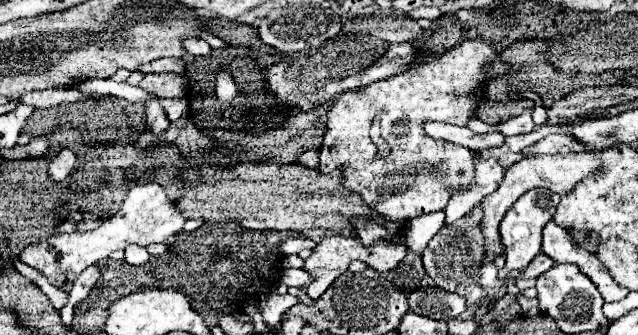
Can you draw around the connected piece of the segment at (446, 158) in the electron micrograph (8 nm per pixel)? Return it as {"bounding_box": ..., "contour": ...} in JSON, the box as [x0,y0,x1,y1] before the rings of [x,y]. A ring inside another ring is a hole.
{"bounding_box":[319,36,509,220],"contour":[[[481,36],[465,40],[447,50],[439,58],[409,68],[405,74],[391,76],[369,86],[339,92],[324,119],[326,132],[319,160],[319,170],[329,174],[337,166],[345,168],[345,186],[357,190],[365,204],[387,220],[411,220],[421,214],[443,210],[457,190],[467,190],[475,178],[475,158],[469,148],[453,142],[433,140],[421,128],[425,122],[449,122],[467,126],[477,114],[477,106],[485,96],[487,82],[509,74],[509,64],[495,52],[493,44]],[[380,114],[411,114],[413,126],[405,136],[385,134],[391,146],[389,156],[381,158],[369,138],[369,126]]]}

